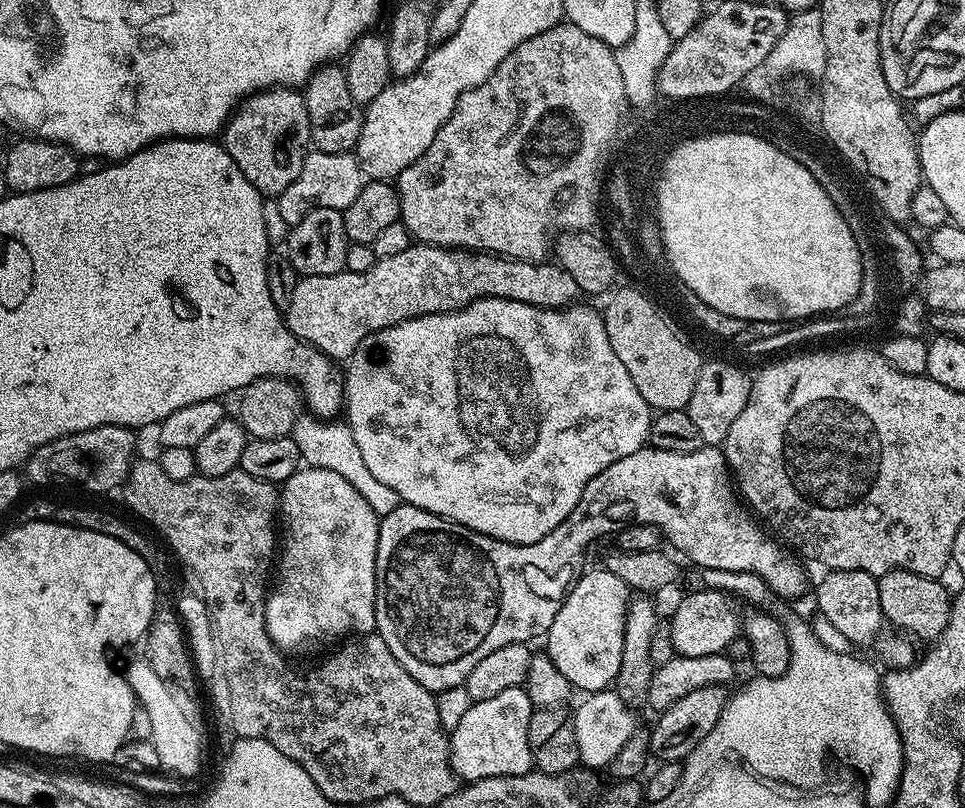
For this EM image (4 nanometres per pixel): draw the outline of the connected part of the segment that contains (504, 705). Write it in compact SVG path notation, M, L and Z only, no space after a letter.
M523 687L502 690L494 698L472 702L458 726L450 732L448 757L461 781L495 776L517 776L533 771L528 727L533 706Z

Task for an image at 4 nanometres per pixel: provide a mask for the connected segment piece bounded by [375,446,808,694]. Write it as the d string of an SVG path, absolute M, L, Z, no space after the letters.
M645 446L634 450L634 454L626 454L626 458L618 458L618 462L606 466L606 470L602 470L602 474L590 478L590 482L586 482L586 490L582 490L582 498L578 498L578 506L574 506L574 510L568 518L560 523L553 532L546 534L546 538L533 544L502 542L498 538L475 532L466 526L456 524L453 520L447 520L438 514L430 514L418 506L410 506L403 502L394 510L390 510L390 514L380 517L380 529L378 530L375 631L386 642L386 646L390 646L390 654L394 654L394 658L398 658L398 662L402 662L406 674L410 674L410 678L414 678L422 686L426 686L432 693L439 694L446 691L447 688L463 685L470 670L474 670L474 666L478 666L478 662L482 662L482 658L486 658L486 654L494 654L494 650L498 650L501 646L528 644L535 636L543 637L547 633L548 627L554 622L554 614L558 614L558 610L563 606L568 591L571 590L581 573L585 571L584 551L591 546L592 540L598 539L599 536L609 535L608 537L611 537L621 528L627 528L628 525L635 523L652 524L660 531L661 537L667 543L669 540L686 559L693 560L698 566L697 569L709 568L710 570L758 574L758 578L762 578L762 582L766 582L766 586L772 594L785 596L788 600L802 595L808 588L808 576L804 573L803 566L805 567L805 565L802 563L801 557L795 551L785 550L781 541L769 535L765 525L759 519L754 518L753 513L746 507L734 487L734 477L728 463L724 461L723 451L719 447L705 446L693 452L675 452L674 450Z

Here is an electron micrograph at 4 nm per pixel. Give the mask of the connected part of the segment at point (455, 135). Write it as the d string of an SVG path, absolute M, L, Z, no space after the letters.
M561 22L556 24L550 30L546 30L542 34L538 34L534 38L530 38L526 42L519 44L515 50L502 60L498 66L498 70L494 70L494 74L490 74L490 78L486 78L486 82L482 82L482 86L476 86L474 90L468 90L466 94L462 94L462 98L458 98L458 102L454 106L454 114L450 114L450 118L446 118L446 122L442 126L442 130L438 130L438 134L434 134L434 142L430 142L430 146L426 146L426 150L416 159L410 166L406 166L406 170L402 170L400 175L395 177L396 193L400 196L400 219L399 223L406 226L409 237L413 241L421 244L437 244L440 248L451 248L453 250L475 250L478 252L487 252L498 256L507 256L510 260L534 260L544 262L549 259L550 253L554 248L554 241L565 232L582 232L593 227L592 223L596 220L596 211L602 208L602 185L606 180L606 165L609 163L608 155L612 152L612 143L616 140L616 135L620 132L620 123L624 120L624 111L629 111L630 105L626 98L626 86L622 86L622 73L618 70L618 62L616 61L616 52L610 48L606 42L599 41L598 38L591 37L585 31L580 30L578 26L569 22Z

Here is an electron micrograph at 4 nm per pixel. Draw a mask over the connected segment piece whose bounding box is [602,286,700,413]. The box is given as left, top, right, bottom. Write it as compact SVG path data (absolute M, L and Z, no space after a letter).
M617 287L607 297L608 305L602 308L604 325L608 328L614 354L618 354L618 359L622 366L626 366L630 378L634 378L638 394L646 398L653 410L657 413L683 412L690 402L690 394L694 394L695 384L698 383L700 372L697 369L696 353L680 340L680 336L676 336L672 324L664 319L641 289L633 287Z

